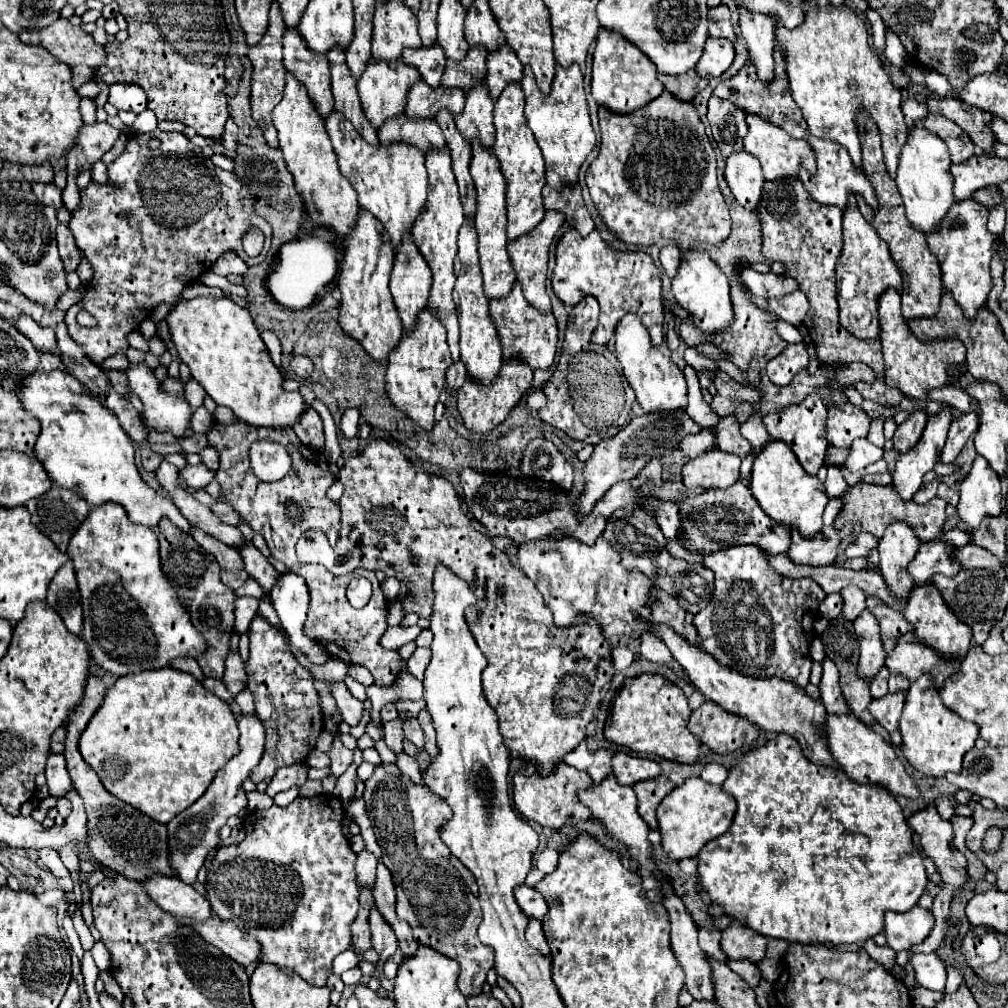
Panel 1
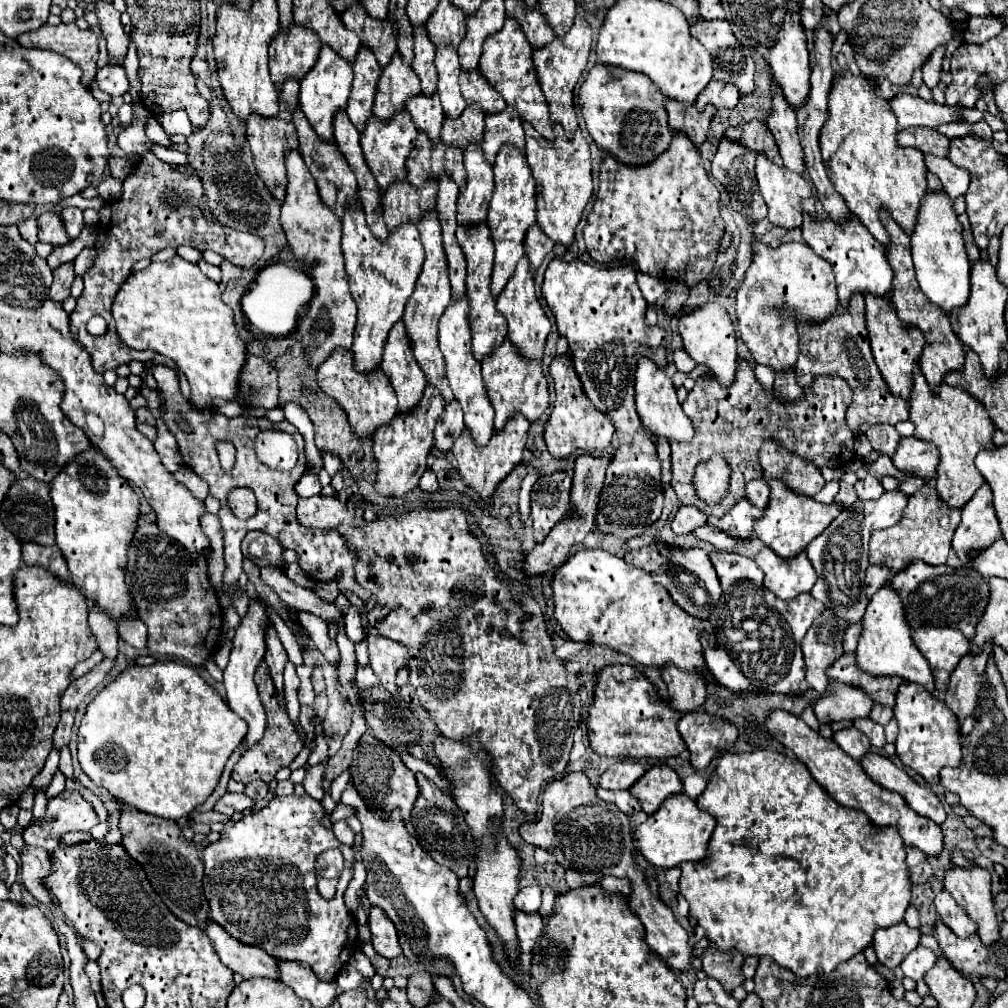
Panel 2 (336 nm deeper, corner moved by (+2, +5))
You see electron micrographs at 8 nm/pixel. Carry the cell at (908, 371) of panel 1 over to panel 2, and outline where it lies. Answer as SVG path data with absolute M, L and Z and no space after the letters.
M916 365L914 387L910 393L910 421L916 425L914 437L936 443L940 451L940 463L936 467L936 489L940 497L948 505L966 505L984 483L984 477L980 477L980 471L974 465L974 457L980 449L994 447L990 441L994 425L984 411L984 405L976 397L968 395L968 391L960 387L950 387L946 383L942 383L938 391L932 391L920 365Z

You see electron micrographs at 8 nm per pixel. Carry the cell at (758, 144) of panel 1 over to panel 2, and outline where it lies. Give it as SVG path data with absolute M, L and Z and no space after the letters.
M760 153L756 159L756 179L760 193L768 205L768 219L774 225L780 225L784 229L794 229L802 225L802 211L808 211L810 215L816 215L814 211L814 189L812 185L798 173L786 169L784 165L776 165L766 157L766 153Z

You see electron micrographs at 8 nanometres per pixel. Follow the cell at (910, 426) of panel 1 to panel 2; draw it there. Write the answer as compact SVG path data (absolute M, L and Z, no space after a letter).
M902 437L896 453L892 455L892 463L902 471L910 471L918 477L932 479L938 465L938 449L932 441Z

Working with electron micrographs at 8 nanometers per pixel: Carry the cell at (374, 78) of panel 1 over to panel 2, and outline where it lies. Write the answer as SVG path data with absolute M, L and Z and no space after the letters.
M400 111L400 113L394 113L388 121L380 121L376 115L372 115L372 117L368 117L362 133L364 133L362 141L360 141L362 151L364 151L366 163L372 169L380 189L384 191L396 177L404 179L406 177L404 161L406 161L408 153L412 151L416 135L418 135L418 129L412 123L412 115L408 115L408 111Z

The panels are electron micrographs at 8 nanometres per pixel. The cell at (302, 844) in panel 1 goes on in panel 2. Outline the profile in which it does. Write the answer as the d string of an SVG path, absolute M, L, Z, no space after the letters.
M310 795L296 797L274 797L270 805L262 807L260 811L248 813L240 821L228 821L224 831L220 833L220 841L210 843L204 849L204 893L210 903L210 917L222 925L232 937L262 947L276 959L288 961L302 961L312 967L318 979L332 981L342 965L350 959L356 939L358 927L354 915L344 905L344 891L348 889L352 875L354 875L354 849L342 845L344 855L344 873L338 879L334 899L324 899L316 889L316 857L326 851L328 847L338 847L340 841L334 837L332 831L320 825L324 809L322 803L312 799Z

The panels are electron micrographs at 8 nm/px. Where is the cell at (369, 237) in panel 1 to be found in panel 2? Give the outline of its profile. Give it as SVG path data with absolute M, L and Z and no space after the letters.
M334 349L334 353L328 355L328 359L318 367L318 385L326 395L334 397L344 407L352 429L360 437L372 435L376 427L388 423L398 413L396 391L388 375L380 367L372 371L358 371L354 365L354 355L348 349Z

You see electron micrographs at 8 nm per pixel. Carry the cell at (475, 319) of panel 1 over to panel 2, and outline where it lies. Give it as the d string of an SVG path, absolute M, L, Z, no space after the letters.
M462 295L456 301L450 301L446 311L440 317L440 351L446 361L446 373L454 397L460 401L464 409L464 423L470 429L474 441L478 445L486 445L494 433L494 409L486 395L486 385L480 373L480 363L472 353L472 337L470 337L470 321L468 321L468 297Z

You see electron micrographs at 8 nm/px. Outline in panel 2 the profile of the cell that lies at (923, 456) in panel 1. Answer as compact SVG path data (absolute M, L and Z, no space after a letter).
M900 489L886 491L876 501L856 501L852 507L842 509L830 527L808 545L808 559L818 573L818 581L810 593L838 617L844 617L850 623L864 617L864 609L868 605L868 597L864 593L864 573L868 567L870 533L894 525L900 519L906 501L908 495Z

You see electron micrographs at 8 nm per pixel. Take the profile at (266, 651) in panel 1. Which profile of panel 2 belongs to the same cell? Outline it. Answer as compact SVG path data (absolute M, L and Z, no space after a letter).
M262 661L256 669L256 675L254 675L254 681L258 685L258 691L260 691L260 699L262 699L262 705L266 707L266 717L268 717L268 725L266 725L266 733L262 737L260 743L256 743L252 749L248 749L240 761L234 765L232 769L232 779L234 781L240 781L240 783L250 783L250 781L256 781L256 779L262 779L266 783L270 783L270 779L274 779L276 771L282 769L282 767L288 767L294 757L300 753L302 749L302 739L300 739L300 733L298 729L294 727L294 723L290 721L288 713L286 713L286 705L280 703L278 699L278 691L272 683L272 677L268 673L268 665Z

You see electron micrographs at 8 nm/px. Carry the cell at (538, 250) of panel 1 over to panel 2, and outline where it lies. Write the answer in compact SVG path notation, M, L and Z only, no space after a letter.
M524 255L514 271L514 275L510 277L510 281L506 283L506 287L502 289L502 293L498 295L498 309L500 313L506 317L508 321L508 337L510 341L528 357L528 359L542 359L544 355L544 343L546 337L550 333L550 319L546 317L538 297L536 297L536 289L534 289L534 273L530 271L530 261Z

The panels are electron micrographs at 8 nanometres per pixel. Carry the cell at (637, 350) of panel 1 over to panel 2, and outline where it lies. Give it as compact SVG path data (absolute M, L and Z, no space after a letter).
M640 359L634 375L634 389L636 389L636 409L642 419L642 425L658 437L666 437L668 441L690 441L692 439L692 421L682 411L682 405L676 397L676 389L668 373L658 367L652 359Z

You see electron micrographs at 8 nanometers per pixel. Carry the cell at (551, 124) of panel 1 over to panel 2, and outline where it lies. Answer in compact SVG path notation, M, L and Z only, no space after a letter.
M524 121L524 131L528 135L526 139L526 159L532 167L536 187L540 193L536 215L540 229L552 239L562 245L570 245L574 241L574 229L580 221L580 215L592 197L592 169L590 169L590 147L584 139L584 133L578 129L572 139L564 135L564 129L560 123L554 123L554 141L548 141L544 137L534 137L536 129Z

